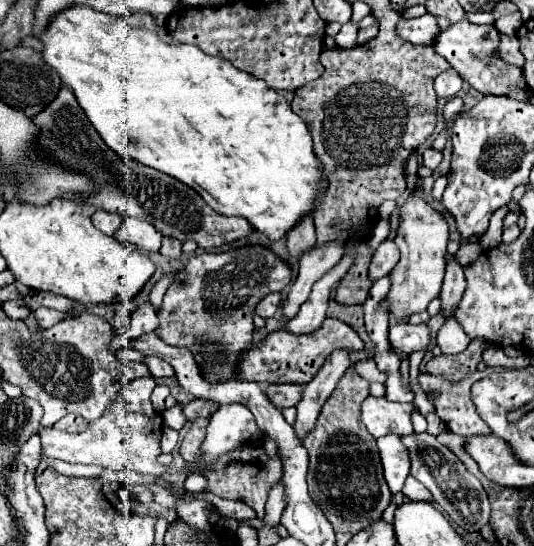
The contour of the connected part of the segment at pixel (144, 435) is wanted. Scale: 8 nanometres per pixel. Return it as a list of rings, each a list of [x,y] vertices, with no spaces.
[[[135,377],[129,381],[111,403],[111,407],[95,421],[87,425],[83,433],[65,433],[57,429],[41,429],[43,455],[61,459],[67,463],[81,465],[99,465],[103,469],[135,469],[149,475],[165,475],[167,467],[159,465],[157,457],[161,455],[161,415],[153,409],[149,395],[155,387],[153,377]]]

